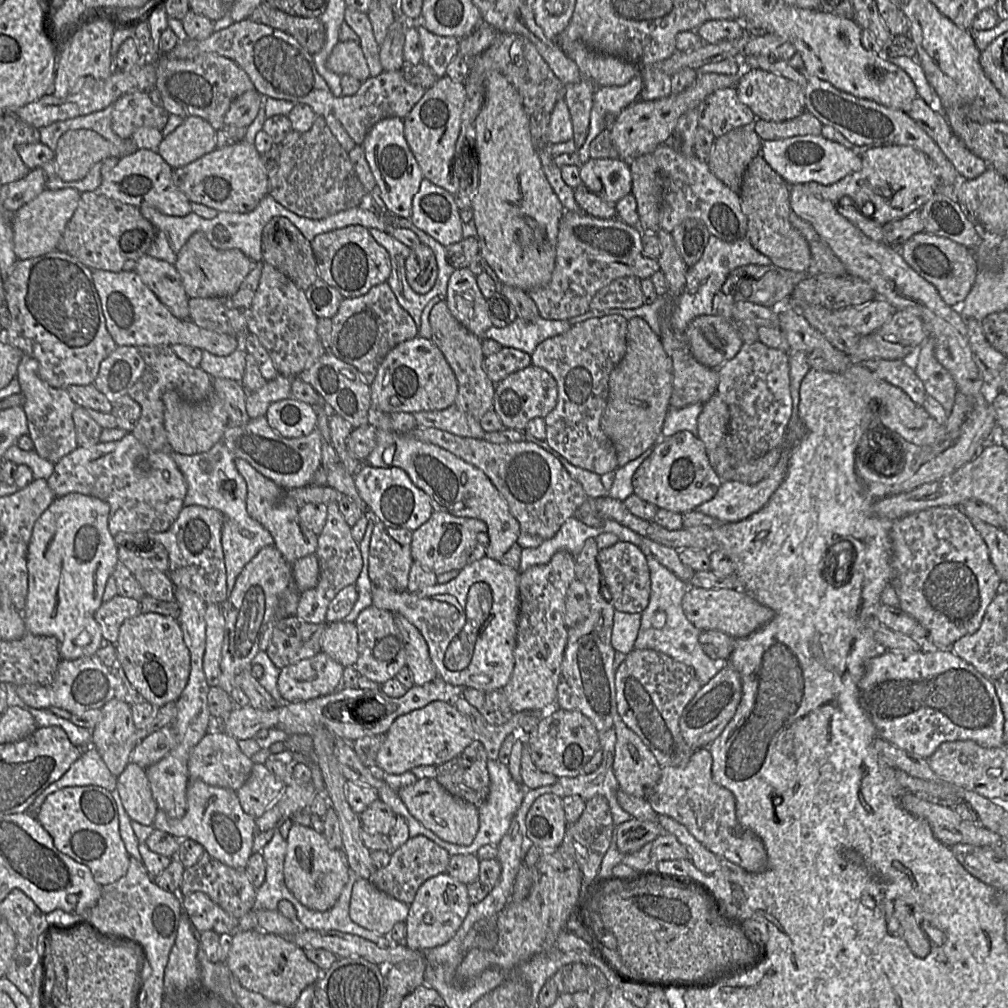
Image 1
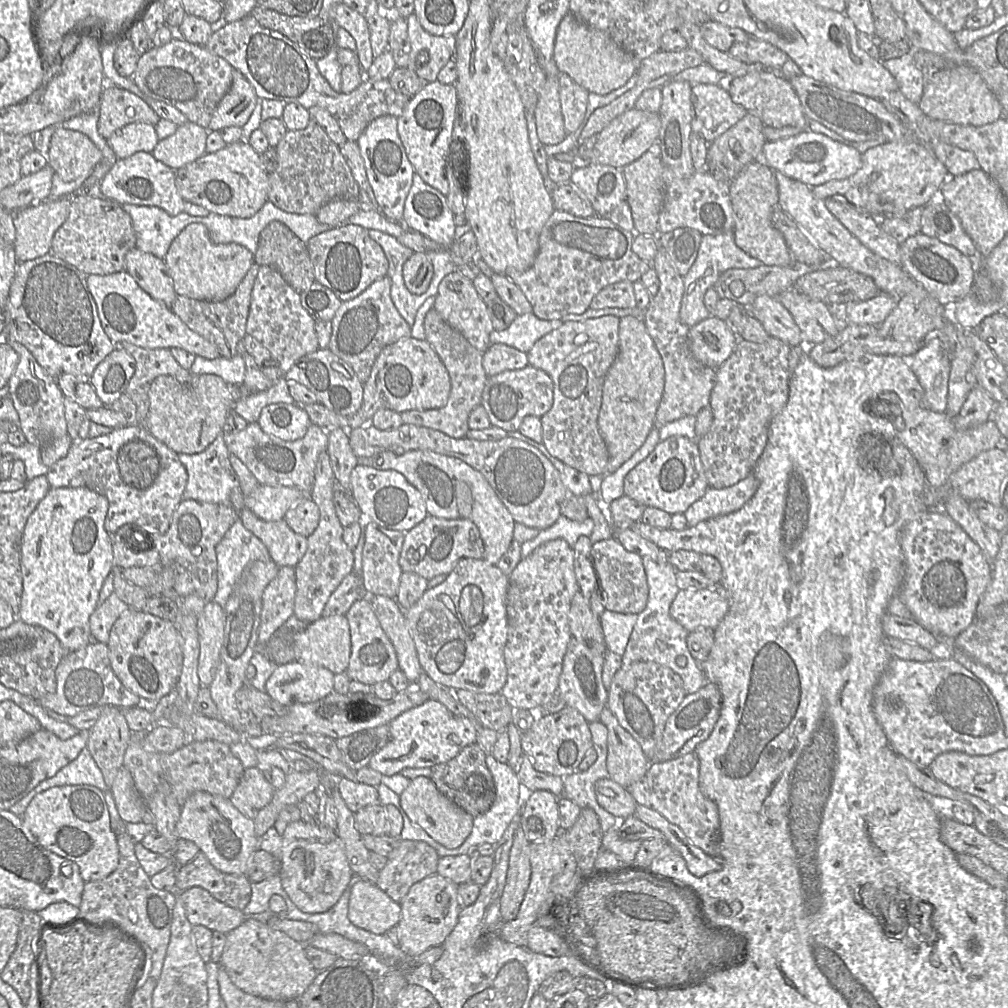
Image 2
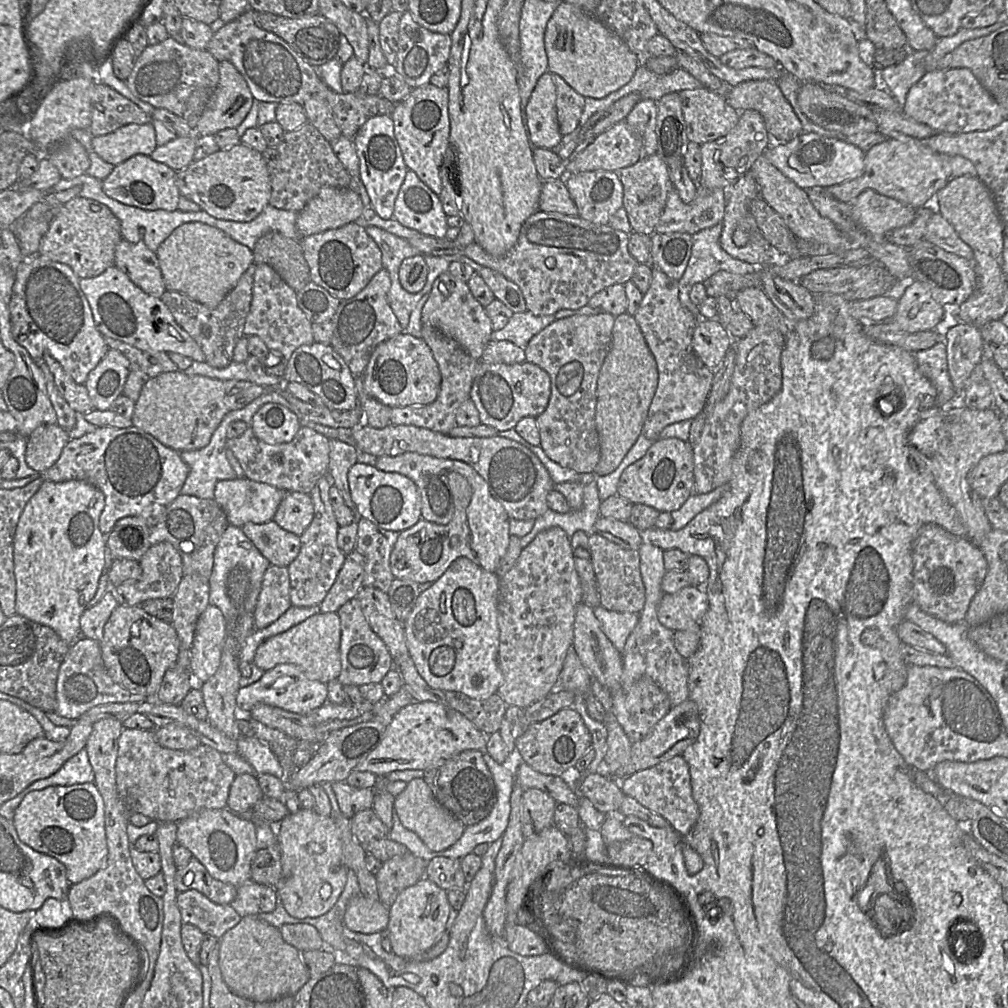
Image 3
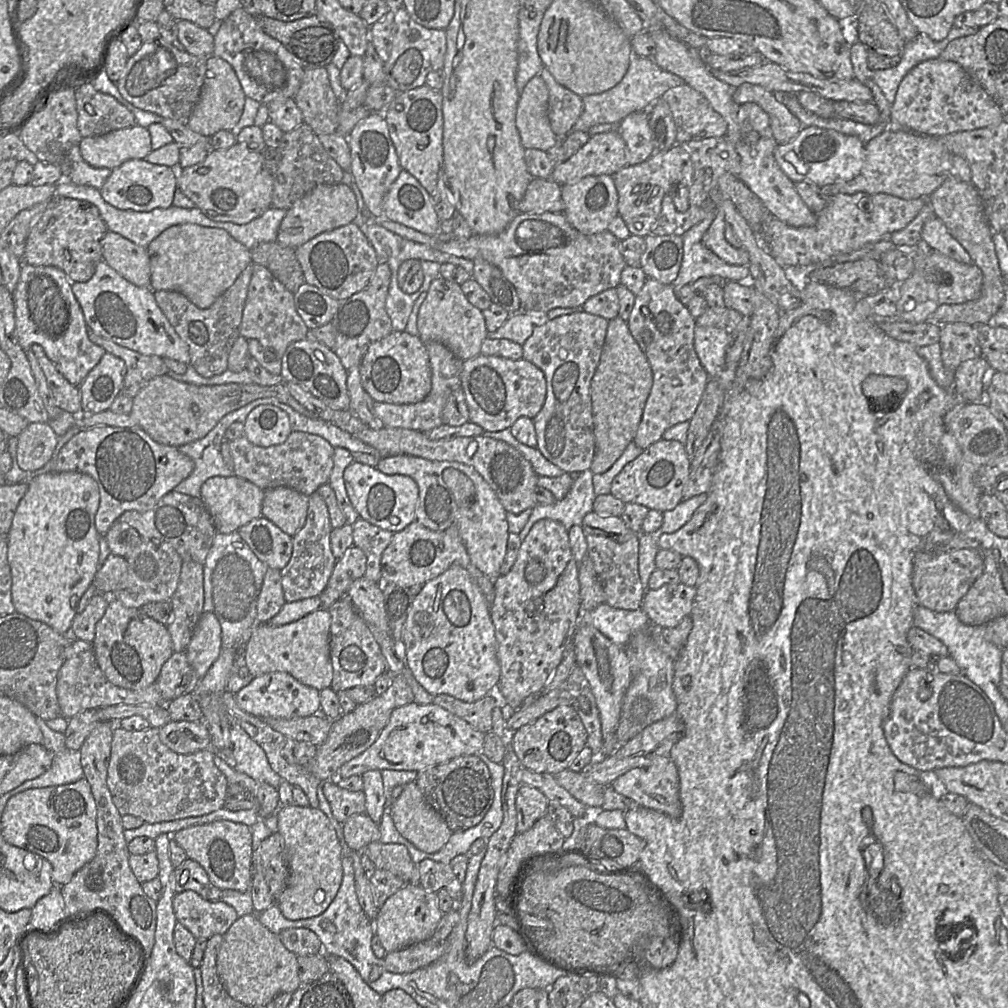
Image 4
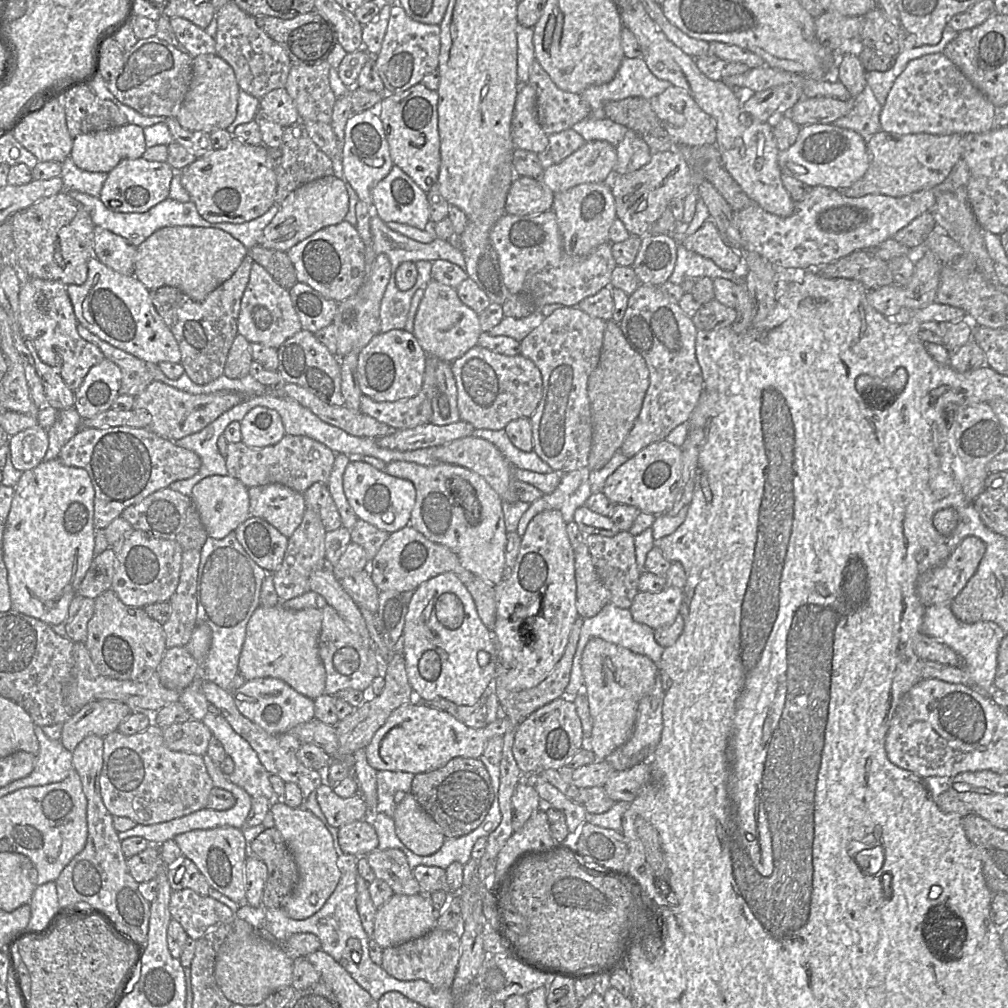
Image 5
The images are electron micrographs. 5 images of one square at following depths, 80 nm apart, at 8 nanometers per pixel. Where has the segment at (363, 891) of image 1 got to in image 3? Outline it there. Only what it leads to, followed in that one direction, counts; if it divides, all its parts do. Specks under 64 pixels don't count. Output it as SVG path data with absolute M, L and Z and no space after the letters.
M358 893L347 904L344 921L356 932L382 932L386 930L389 922L389 907L380 900L369 899Z

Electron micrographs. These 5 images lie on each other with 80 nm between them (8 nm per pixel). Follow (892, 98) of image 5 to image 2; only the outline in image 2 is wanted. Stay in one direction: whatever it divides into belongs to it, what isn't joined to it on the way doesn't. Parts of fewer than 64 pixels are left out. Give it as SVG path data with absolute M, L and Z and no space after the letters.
M967 65L949 66L925 77L923 95L918 103L925 116L950 124L983 126L1004 116L1003 108L977 71Z

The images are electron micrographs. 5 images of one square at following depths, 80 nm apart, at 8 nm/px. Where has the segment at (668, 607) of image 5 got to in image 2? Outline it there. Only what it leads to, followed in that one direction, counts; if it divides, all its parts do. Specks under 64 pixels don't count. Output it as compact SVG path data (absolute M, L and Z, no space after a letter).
M719 587L712 589L685 588L675 596L670 616L688 632L699 627L715 629L729 608L726 595Z

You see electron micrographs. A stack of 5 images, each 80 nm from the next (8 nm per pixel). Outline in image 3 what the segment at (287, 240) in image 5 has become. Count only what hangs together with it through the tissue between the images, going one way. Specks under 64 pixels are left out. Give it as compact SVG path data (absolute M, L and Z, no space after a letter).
M325 187L298 213L296 227L301 238L336 229L354 222L363 212L363 204L357 193L348 188Z

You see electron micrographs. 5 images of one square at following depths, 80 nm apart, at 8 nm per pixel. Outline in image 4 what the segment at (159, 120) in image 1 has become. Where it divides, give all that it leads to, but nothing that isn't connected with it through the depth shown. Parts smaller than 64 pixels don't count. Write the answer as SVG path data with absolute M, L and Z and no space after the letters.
M92 82L74 87L77 127L82 137L99 136L136 125L129 109L111 95L96 90Z

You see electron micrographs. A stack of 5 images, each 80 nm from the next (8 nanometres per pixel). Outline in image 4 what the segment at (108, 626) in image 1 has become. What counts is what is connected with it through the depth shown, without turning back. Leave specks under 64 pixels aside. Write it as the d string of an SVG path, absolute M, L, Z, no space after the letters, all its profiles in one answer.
M95 594L86 608L81 613L76 614L70 628L76 639L93 642L96 624L103 617L108 604L109 597Z

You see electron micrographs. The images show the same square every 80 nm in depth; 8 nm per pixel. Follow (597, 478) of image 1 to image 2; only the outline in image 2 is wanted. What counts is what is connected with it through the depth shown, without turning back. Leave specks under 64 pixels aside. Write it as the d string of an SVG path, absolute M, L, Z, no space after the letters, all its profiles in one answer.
M519 431L509 432L509 436L515 439L522 440L527 444L538 449L555 467L560 475L563 485L575 496L586 496L592 493L592 488L589 482L589 476L583 472L579 472L571 468L552 456L543 443L538 443Z

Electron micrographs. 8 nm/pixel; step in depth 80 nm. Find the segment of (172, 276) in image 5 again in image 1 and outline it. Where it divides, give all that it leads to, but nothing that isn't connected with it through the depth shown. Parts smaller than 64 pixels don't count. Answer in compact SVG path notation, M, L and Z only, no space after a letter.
M198 231L182 246L174 266L190 298L209 298L234 295L255 264L241 250L215 248L204 233Z

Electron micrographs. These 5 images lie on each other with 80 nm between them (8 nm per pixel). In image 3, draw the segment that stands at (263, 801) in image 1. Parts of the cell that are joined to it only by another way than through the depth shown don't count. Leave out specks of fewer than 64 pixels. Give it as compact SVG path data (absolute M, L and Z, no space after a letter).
M255 773L237 775L233 781L227 800L227 808L234 813L251 811L264 797Z

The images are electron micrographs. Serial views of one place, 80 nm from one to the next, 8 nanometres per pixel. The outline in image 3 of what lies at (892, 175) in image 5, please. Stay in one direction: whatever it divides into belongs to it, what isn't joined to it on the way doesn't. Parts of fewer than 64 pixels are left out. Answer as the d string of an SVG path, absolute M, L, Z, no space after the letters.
M890 137L865 152L864 171L859 177L825 190L845 203L851 203L865 190L873 190L914 209L934 205L937 192L949 181L946 156L949 155L939 154L911 138Z

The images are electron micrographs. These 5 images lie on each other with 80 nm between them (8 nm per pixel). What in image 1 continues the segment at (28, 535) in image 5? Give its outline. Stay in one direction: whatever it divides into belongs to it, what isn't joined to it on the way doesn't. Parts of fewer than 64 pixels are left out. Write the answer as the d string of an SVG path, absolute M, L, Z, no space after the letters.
M70 493L56 497L35 522L27 551L28 592L22 617L27 632L52 636L58 641L61 659L93 655L106 642L94 615L102 605L108 578L118 563L117 545L108 529L110 506L96 497Z

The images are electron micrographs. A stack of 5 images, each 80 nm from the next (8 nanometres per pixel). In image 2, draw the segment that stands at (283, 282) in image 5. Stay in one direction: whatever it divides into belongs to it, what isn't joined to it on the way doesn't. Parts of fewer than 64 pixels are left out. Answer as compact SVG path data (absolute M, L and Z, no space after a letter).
M272 221L261 232L254 260L276 269L298 293L316 281L307 243L282 222Z

